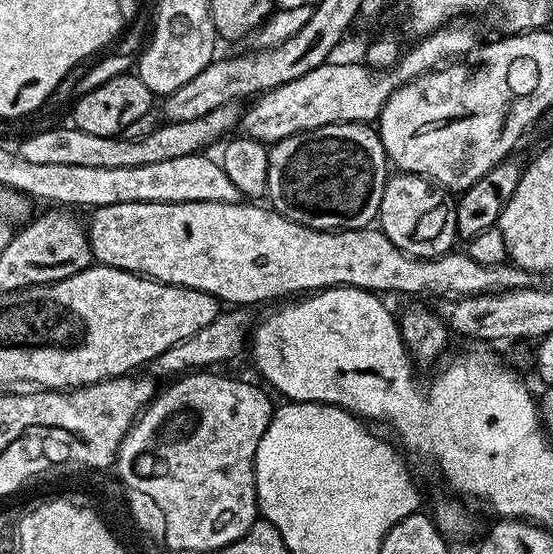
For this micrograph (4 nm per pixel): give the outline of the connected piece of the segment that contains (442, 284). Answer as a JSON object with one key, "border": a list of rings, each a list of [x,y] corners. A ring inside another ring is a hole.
{"border":[[[201,201],[200,203],[126,203],[125,205],[105,205],[104,207],[96,207],[94,210],[90,212],[91,215],[91,223],[90,219],[89,222],[86,224],[87,228],[87,236],[89,237],[89,241],[91,242],[91,253],[92,256],[102,266],[105,267],[116,267],[117,269],[121,269],[122,271],[132,271],[135,275],[146,275],[148,279],[155,279],[159,283],[172,283],[173,285],[177,285],[178,287],[192,287],[193,289],[197,289],[198,291],[204,291],[205,293],[209,293],[210,295],[214,295],[216,299],[222,301],[224,304],[227,305],[251,305],[247,303],[263,303],[266,299],[279,299],[282,300],[284,297],[282,295],[287,295],[290,291],[299,291],[295,293],[314,293],[317,291],[323,290],[324,287],[360,287],[361,289],[365,289],[366,291],[373,291],[376,293],[384,293],[383,291],[400,291],[403,295],[411,295],[407,297],[423,297],[419,295],[443,295],[439,297],[462,297],[464,295],[494,295],[500,291],[512,291],[513,289],[521,289],[522,287],[530,287],[533,283],[533,275],[530,271],[525,271],[521,267],[517,267],[512,265],[510,262],[505,263],[498,263],[497,265],[493,265],[492,267],[486,267],[485,265],[477,265],[477,261],[473,261],[469,256],[465,253],[459,253],[459,255],[455,255],[456,253],[448,253],[446,255],[438,255],[436,259],[418,259],[417,257],[413,257],[412,255],[405,254],[404,251],[401,249],[397,249],[397,245],[393,245],[393,241],[389,241],[389,237],[385,237],[385,233],[376,229],[374,226],[369,227],[362,227],[361,229],[357,229],[356,231],[318,231],[317,229],[313,229],[312,227],[306,227],[305,225],[301,225],[300,223],[294,223],[293,221],[289,221],[286,219],[281,212],[272,209],[270,206],[264,205],[264,207],[258,207],[258,202],[255,201],[240,201],[238,203],[218,203],[217,201]]]}

